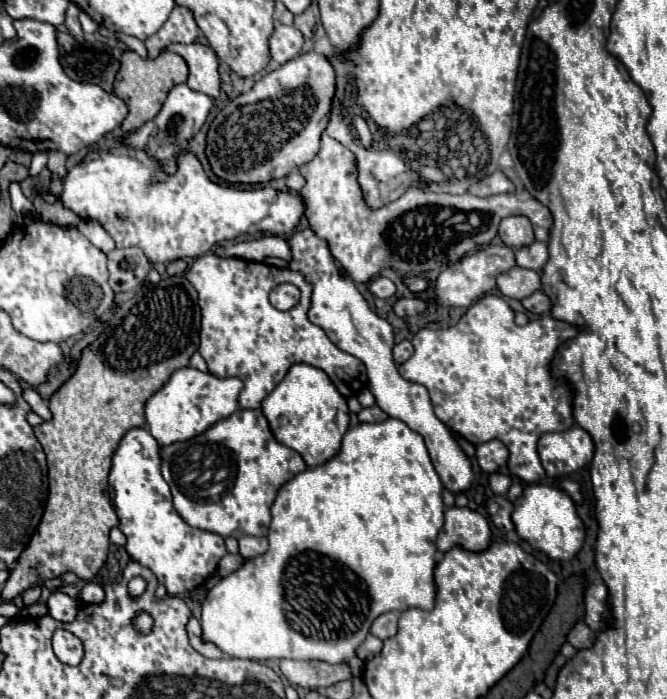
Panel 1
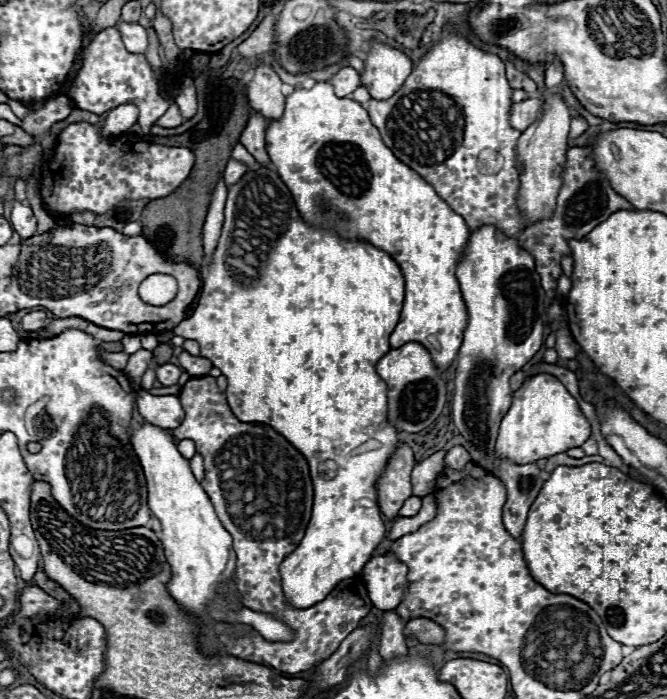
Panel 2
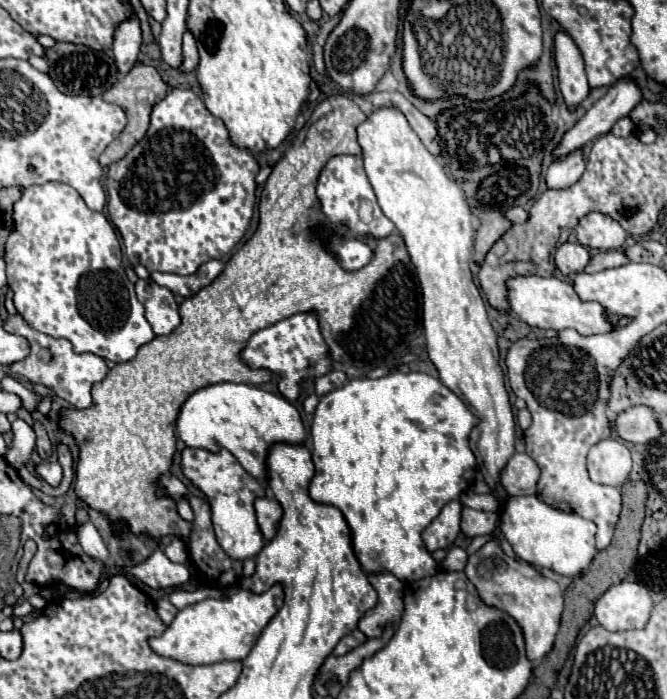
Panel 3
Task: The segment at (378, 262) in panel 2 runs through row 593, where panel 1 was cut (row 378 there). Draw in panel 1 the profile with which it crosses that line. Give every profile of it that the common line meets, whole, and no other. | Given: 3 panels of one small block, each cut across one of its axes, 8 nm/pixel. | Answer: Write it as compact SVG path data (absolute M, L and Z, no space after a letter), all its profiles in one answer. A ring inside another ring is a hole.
M302 362L290 366L284 380L262 402L262 412L270 422L274 438L280 444L296 450L308 466L320 466L320 462L334 458L350 424L346 398L336 390L336 386L332 386L328 374Z

